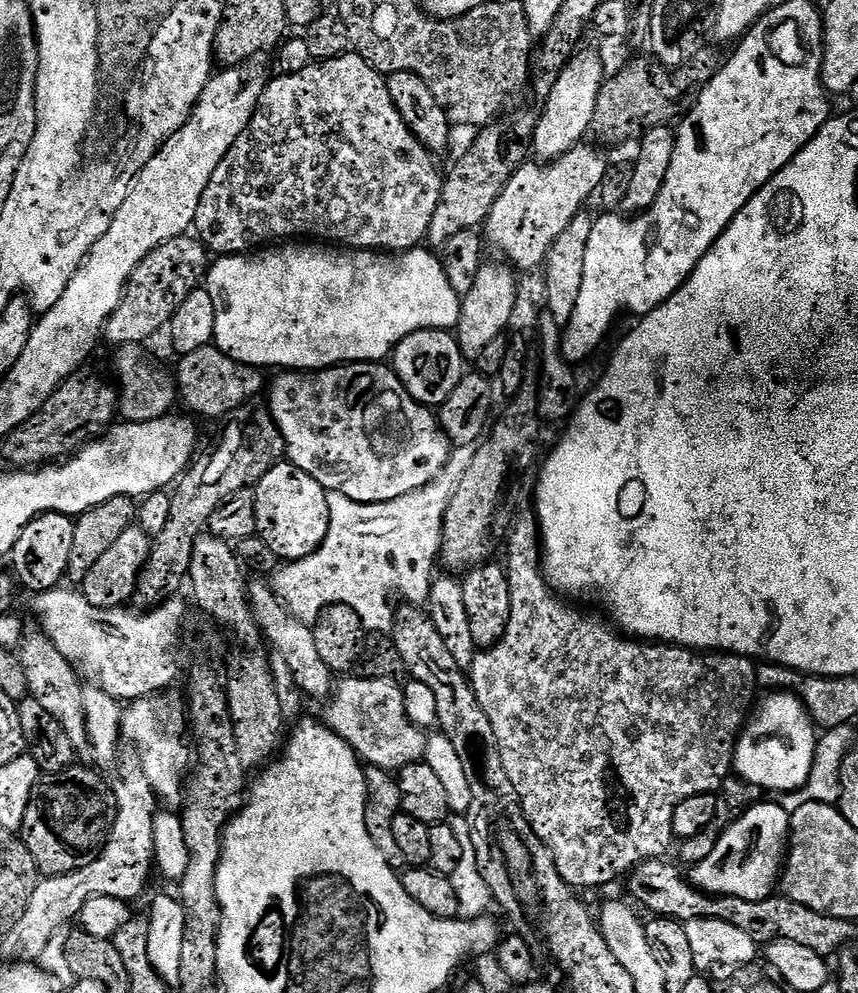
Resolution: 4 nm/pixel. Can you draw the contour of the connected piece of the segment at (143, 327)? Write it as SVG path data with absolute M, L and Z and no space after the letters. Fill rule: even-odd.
M195 235L175 236L164 244L159 244L134 270L124 288L122 302L114 310L108 323L104 325L103 339L108 339L112 346L131 344L139 346L151 336L165 331L171 325L172 316L178 306L195 288L201 287L210 267L210 253Z

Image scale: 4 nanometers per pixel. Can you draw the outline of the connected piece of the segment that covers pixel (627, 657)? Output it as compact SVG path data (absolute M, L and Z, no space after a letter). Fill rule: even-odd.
M520 514L515 517L511 528L508 529L506 548L507 546L506 571L510 582L510 622L506 622L506 632L493 648L475 653L470 669L472 689L478 698L478 706L482 706L486 718L490 718L490 726L494 726L494 738L498 742L502 766L506 766L506 774L510 782L514 782L514 790L518 794L522 810L534 834L538 834L538 838L542 838L542 842L550 850L558 874L562 874L562 878L574 889L600 888L603 884L618 879L620 875L623 877L631 873L632 869L644 860L667 857L668 847L674 843L672 835L674 810L686 798L703 792L715 793L724 781L729 779L734 768L736 742L744 731L744 725L753 707L752 691L757 691L758 688L756 664L749 657L735 656L732 652L709 654L707 651L695 648L682 648L663 642L645 642L639 638L625 638L611 623L606 622L603 615L591 616L590 613L575 608L572 605L575 603L557 595L552 585L544 579L541 564L542 549L535 515Z

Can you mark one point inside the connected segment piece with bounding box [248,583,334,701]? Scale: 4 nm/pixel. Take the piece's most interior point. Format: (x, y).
(288, 636)

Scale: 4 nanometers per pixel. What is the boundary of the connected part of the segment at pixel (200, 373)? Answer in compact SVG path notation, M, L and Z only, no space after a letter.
M199 348L183 353L179 359L180 365L174 368L174 379L178 385L179 399L188 403L189 413L227 418L247 400L255 400L265 391L265 373L261 369L230 358L221 348Z

